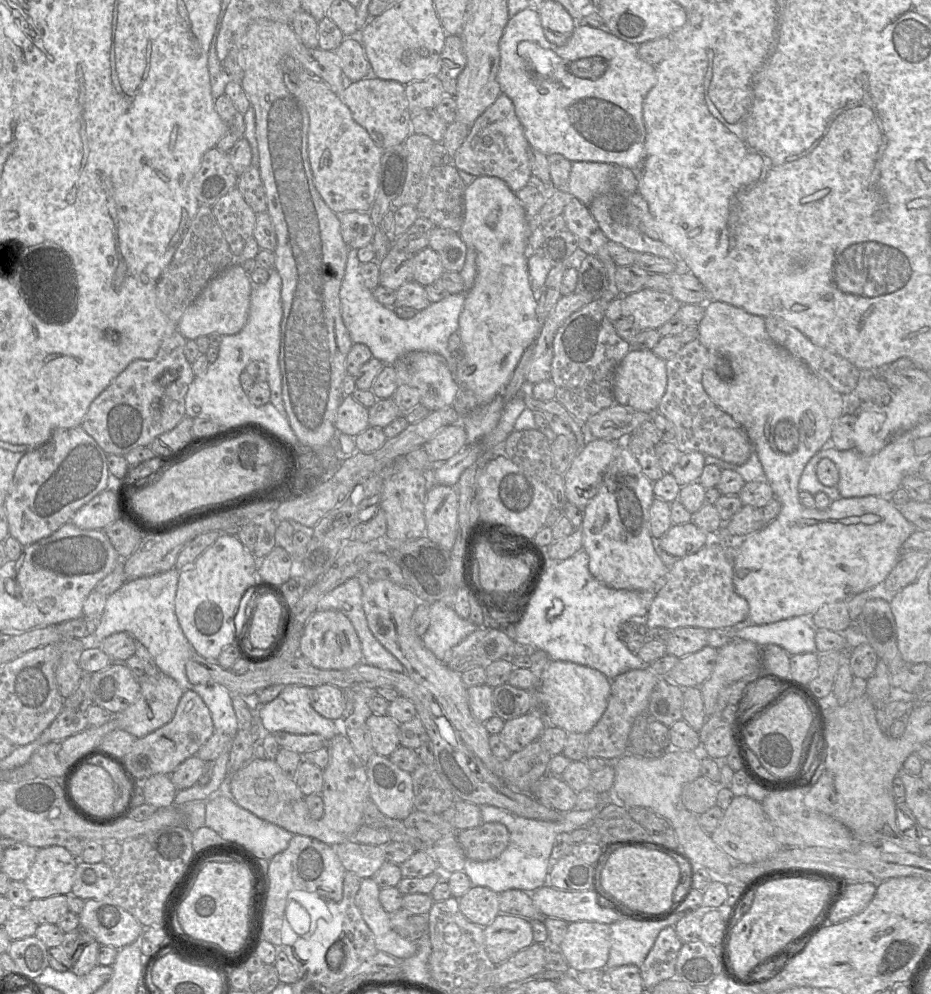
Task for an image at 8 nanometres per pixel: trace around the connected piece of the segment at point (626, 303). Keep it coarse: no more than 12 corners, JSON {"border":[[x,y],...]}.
{"border":[[643,288],[621,295],[622,317],[640,332],[658,329],[682,304]]}

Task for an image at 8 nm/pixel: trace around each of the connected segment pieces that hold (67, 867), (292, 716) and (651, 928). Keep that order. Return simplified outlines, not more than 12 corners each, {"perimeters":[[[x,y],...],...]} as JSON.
{"perimeters":[[[40,848],[23,882],[32,898],[69,895],[78,859]],[[285,685],[257,708],[268,733],[316,734],[326,740],[340,724],[318,714],[310,689]],[[621,919],[610,925],[606,970],[641,966],[660,931],[660,922]]]}

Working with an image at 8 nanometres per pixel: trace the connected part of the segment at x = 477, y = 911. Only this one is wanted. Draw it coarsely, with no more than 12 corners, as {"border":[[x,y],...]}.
{"border":[[472,886],[458,899],[467,920],[486,927],[500,913],[498,895]]}

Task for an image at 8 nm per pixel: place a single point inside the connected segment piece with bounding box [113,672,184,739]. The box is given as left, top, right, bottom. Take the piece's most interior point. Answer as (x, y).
(155, 705)

